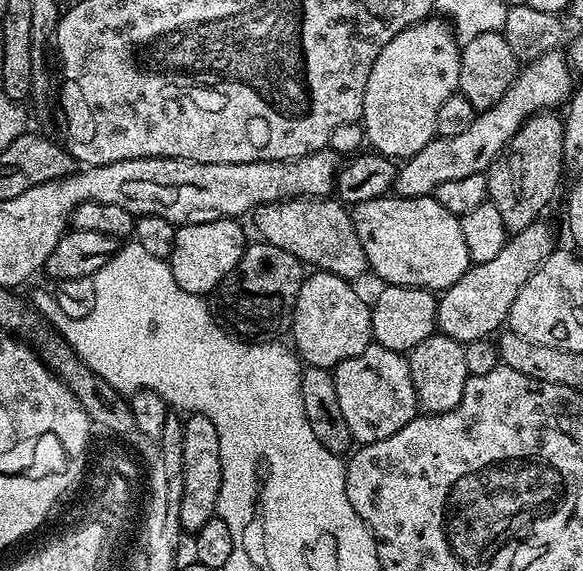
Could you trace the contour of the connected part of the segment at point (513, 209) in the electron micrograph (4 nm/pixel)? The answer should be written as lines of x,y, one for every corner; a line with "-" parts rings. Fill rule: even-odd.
539,112
523,123
521,129
512,137
491,166
487,168
487,197
489,202
497,205
497,213
501,213
501,221
505,221
508,232
520,231
522,227
533,225
539,215
551,203
555,190
559,187
559,177
564,174
563,166
563,122
554,112

